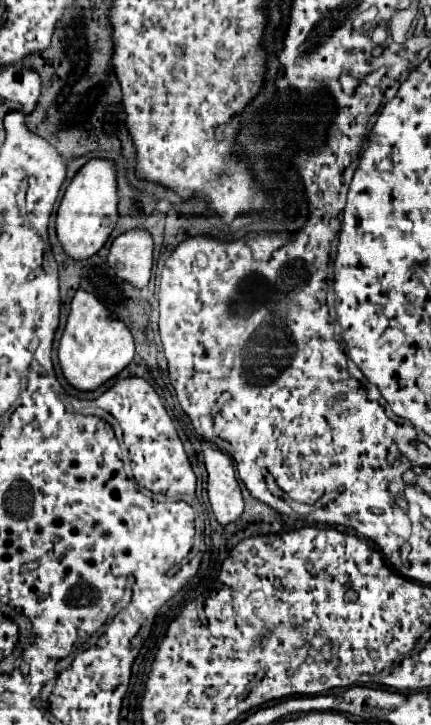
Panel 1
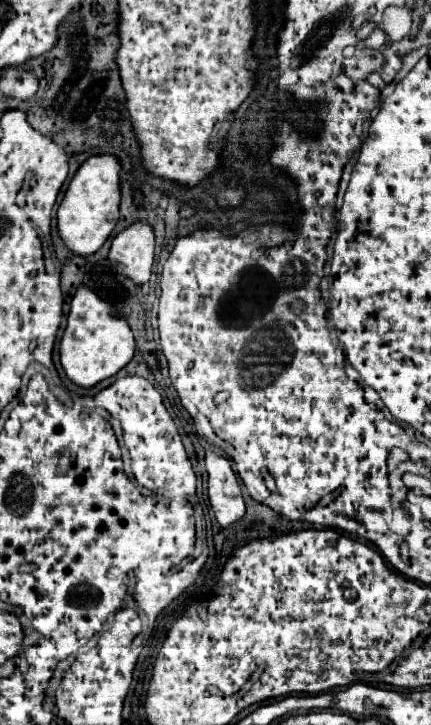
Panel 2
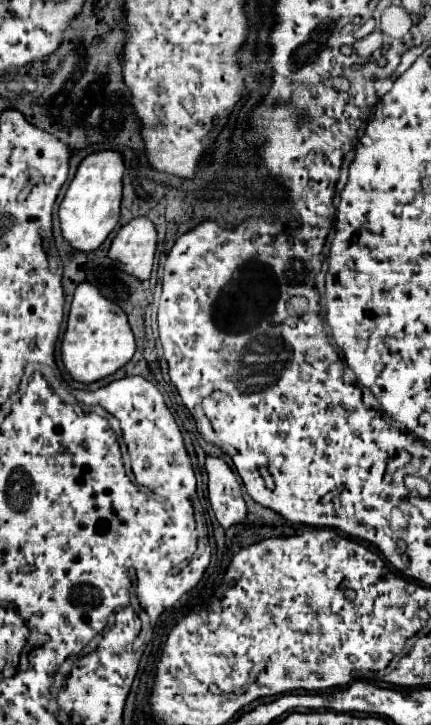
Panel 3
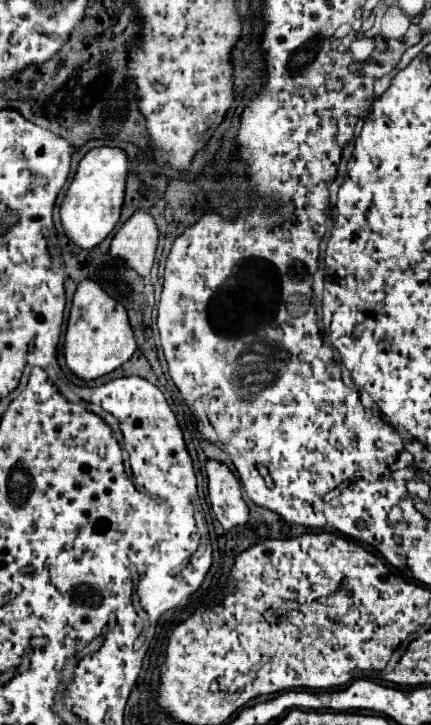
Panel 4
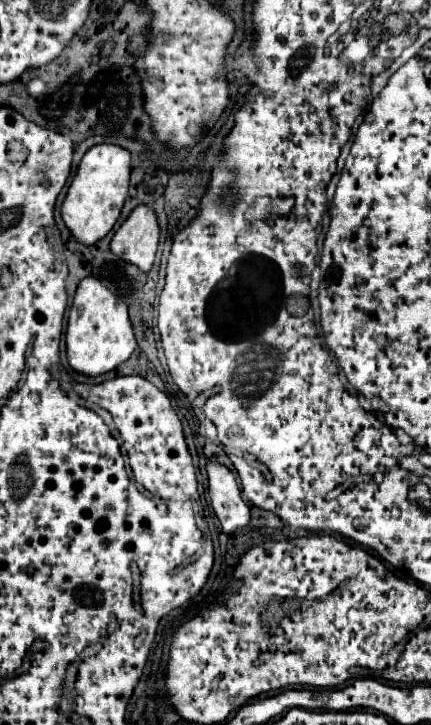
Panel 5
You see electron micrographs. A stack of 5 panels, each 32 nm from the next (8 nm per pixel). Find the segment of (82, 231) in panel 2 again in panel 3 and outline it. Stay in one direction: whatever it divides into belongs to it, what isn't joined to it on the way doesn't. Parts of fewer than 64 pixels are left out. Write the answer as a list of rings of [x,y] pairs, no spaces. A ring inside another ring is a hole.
[[[94,152],[82,160],[74,180],[70,182],[66,196],[58,208],[60,230],[64,240],[78,252],[94,252],[108,234],[116,228],[122,200],[122,174],[124,160],[118,152]]]

